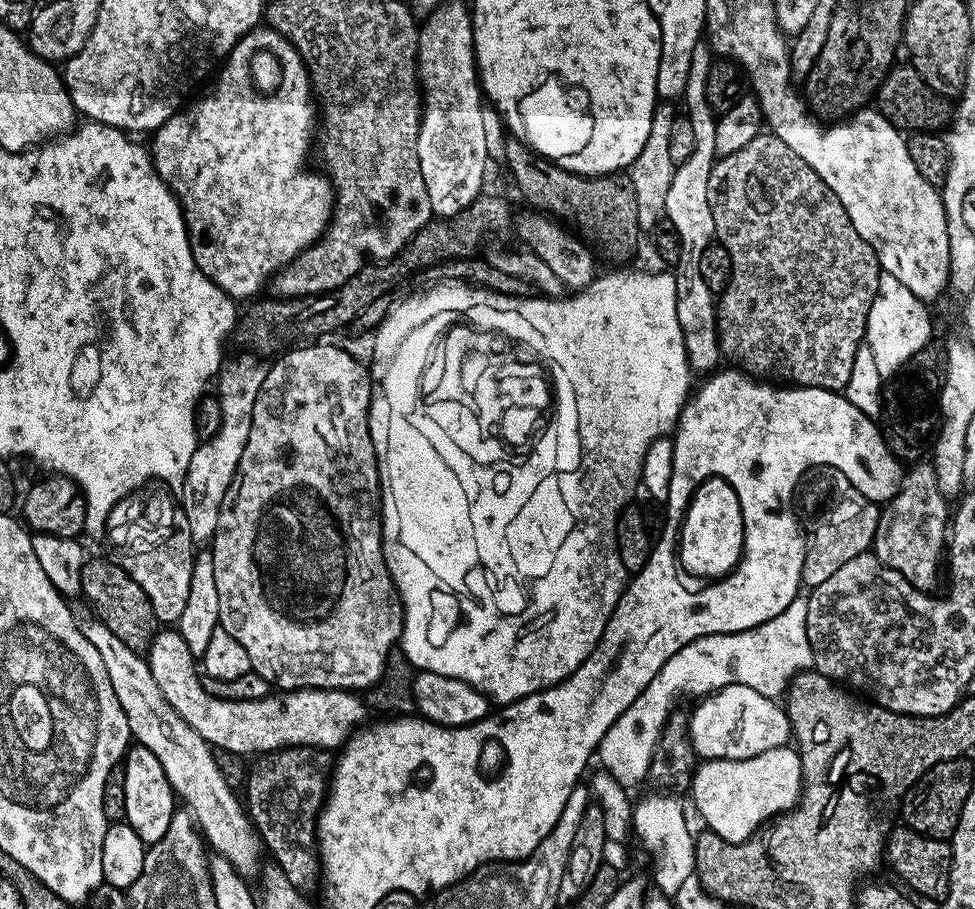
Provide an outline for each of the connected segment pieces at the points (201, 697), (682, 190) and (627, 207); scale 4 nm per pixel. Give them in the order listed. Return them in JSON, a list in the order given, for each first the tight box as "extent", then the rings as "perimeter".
[{"extent":[146,630,369,758],"perimeter":[[[179,630],[157,631],[146,659],[166,702],[208,745],[222,752],[256,758],[282,748],[336,750],[369,719],[369,705],[361,697],[360,701],[355,691],[342,688],[298,688],[276,694],[280,696],[269,694],[257,700],[224,700],[210,694],[204,688],[198,657],[190,654],[190,646],[186,646]]]},{"extent":[664,42,721,374],"perimeter":[[[705,42],[694,46],[687,78],[686,90],[682,97],[685,104],[684,114],[690,118],[694,133],[694,150],[686,162],[675,167],[672,183],[666,194],[664,214],[669,224],[679,236],[679,260],[674,265],[673,276],[676,279],[676,305],[678,306],[678,326],[682,326],[684,345],[688,355],[688,367],[693,373],[708,374],[721,363],[720,333],[716,331],[717,297],[702,280],[701,258],[706,246],[713,243],[716,227],[709,204],[709,178],[717,155],[716,121],[717,115],[706,98],[706,77],[709,67],[714,63],[711,47]]]},{"extent":[504,139,642,260],"perimeter":[[[523,139],[508,140],[504,144],[504,160],[512,171],[512,180],[524,195],[525,205],[539,210],[557,221],[569,220],[584,233],[585,241],[597,244],[612,260],[624,260],[632,252],[636,239],[642,236],[636,224],[638,214],[634,186],[628,174],[610,176],[579,176],[562,170],[552,161],[536,155]]]}]

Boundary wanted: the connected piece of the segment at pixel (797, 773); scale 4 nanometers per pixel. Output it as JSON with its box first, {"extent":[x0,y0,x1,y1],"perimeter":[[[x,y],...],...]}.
{"extent":[690,746,803,844],"perimeter":[[[792,746],[766,750],[766,754],[745,760],[705,760],[697,763],[690,785],[692,804],[708,823],[705,824],[707,831],[718,834],[727,844],[749,840],[781,812],[791,812],[794,806],[799,805],[803,790],[800,753]]]}

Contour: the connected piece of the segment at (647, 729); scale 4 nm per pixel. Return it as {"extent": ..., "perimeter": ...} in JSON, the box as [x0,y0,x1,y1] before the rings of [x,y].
{"extent":[598,598,813,786],"perimeter":[[[798,598],[782,610],[780,616],[774,617],[770,622],[759,624],[756,628],[751,628],[745,632],[723,632],[713,636],[699,636],[694,642],[682,646],[674,658],[670,658],[654,674],[654,682],[630,702],[630,710],[606,730],[598,749],[598,764],[600,764],[605,773],[614,778],[614,782],[631,786],[631,784],[640,784],[645,779],[649,779],[652,771],[652,759],[656,753],[656,743],[660,740],[665,724],[668,723],[669,716],[672,715],[677,707],[676,699],[683,694],[684,688],[708,688],[704,690],[715,690],[725,688],[731,684],[741,684],[750,686],[750,690],[758,690],[758,694],[769,698],[780,698],[785,695],[786,689],[792,683],[792,677],[798,672],[809,671],[813,667],[812,651],[810,642],[806,634],[806,610],[808,609],[807,599]]]}

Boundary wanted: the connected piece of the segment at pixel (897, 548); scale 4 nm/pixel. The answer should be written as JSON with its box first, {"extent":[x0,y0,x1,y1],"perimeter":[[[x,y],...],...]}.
{"extent":[874,462,950,590],"perimeter":[[[920,462],[909,468],[912,469],[909,472],[907,469],[906,479],[896,495],[883,505],[884,513],[878,516],[879,531],[874,541],[874,554],[886,566],[902,573],[915,588],[932,590],[935,589],[932,587],[936,584],[936,571],[942,568],[950,504],[938,486],[936,469],[931,463]]]}

